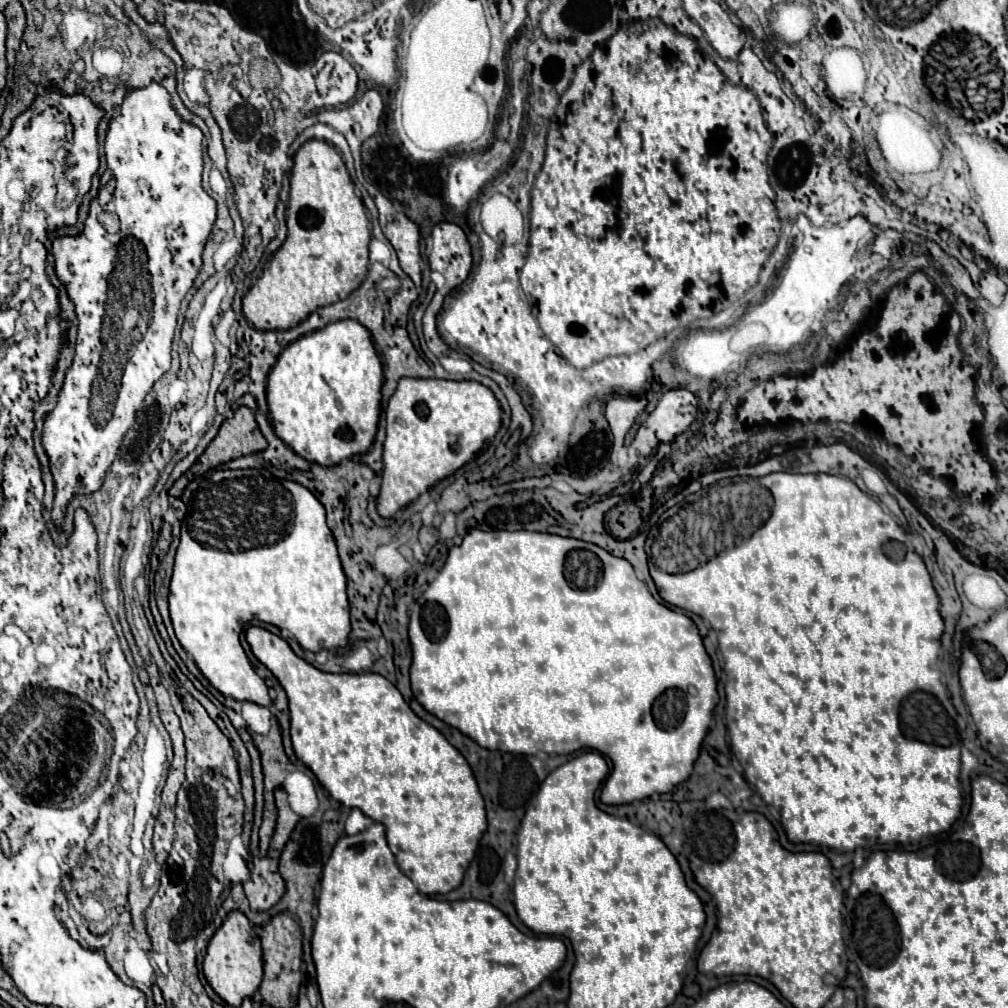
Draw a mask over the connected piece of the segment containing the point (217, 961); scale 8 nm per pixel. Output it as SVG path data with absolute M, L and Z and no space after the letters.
M240 910L230 912L224 924L214 932L208 942L202 970L214 992L230 1006L240 1006L244 998L250 998L258 990L262 982L262 946L250 926L250 920Z

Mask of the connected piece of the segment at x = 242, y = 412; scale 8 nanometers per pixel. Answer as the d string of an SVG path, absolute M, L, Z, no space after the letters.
M240 406L232 418L224 420L218 436L210 442L204 454L194 464L194 474L204 474L210 468L216 468L224 462L236 460L240 456L248 456L254 452L262 452L268 446L262 436L256 418L250 408Z

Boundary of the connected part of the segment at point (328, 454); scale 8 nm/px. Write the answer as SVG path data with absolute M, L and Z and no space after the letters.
M358 320L328 324L288 344L274 364L266 386L274 432L296 454L320 466L364 454L376 436L382 384L382 362L370 330Z

